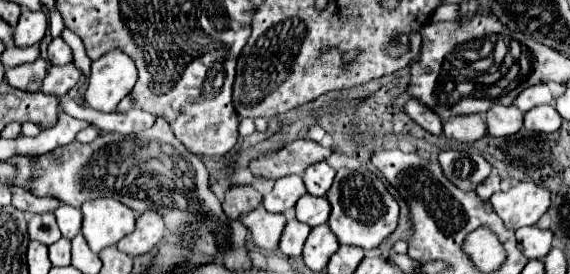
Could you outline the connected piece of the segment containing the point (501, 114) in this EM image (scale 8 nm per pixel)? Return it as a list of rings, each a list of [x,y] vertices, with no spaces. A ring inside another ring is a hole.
[[[493,105],[485,113],[487,133],[493,137],[507,137],[523,127],[523,113],[515,105]]]

